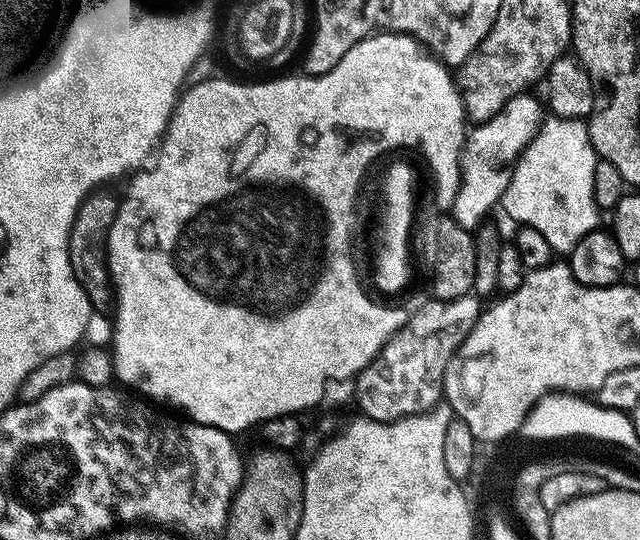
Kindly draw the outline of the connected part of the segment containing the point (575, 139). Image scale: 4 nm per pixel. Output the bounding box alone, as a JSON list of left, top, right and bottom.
[499,115,602,254]

